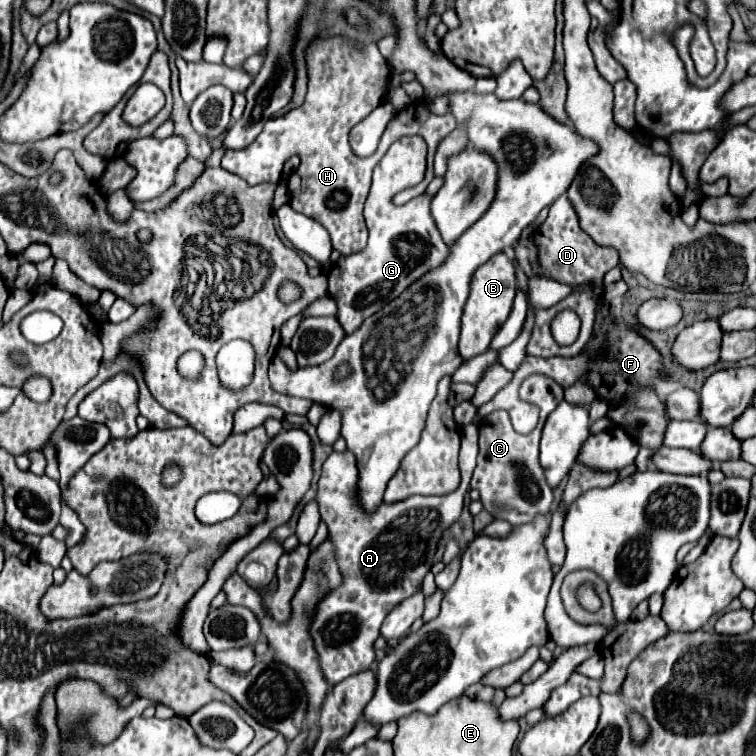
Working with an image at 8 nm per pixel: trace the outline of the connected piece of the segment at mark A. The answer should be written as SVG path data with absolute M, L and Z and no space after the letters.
M469 424L461 428L461 452L459 452L458 464L461 473L461 484L455 492L445 494L445 496L409 496L399 502L381 502L377 510L367 512L363 504L359 502L359 470L355 464L355 456L347 450L343 454L331 452L331 456L323 464L323 474L319 480L319 492L317 492L317 502L319 502L319 512L321 520L329 528L329 540L333 542L335 548L335 560L339 566L339 572L343 576L343 582L327 592L317 606L313 608L313 620L311 620L311 640L319 658L319 668L323 672L323 678L329 682L329 686L339 684L341 680L369 670L375 662L375 650L373 644L379 638L379 628L385 616L403 600L413 596L415 592L421 590L421 582L425 574L433 566L433 554L437 552L437 544L443 536L445 530L449 530L461 516L463 512L463 502L469 492L469 480L475 470L475 458L479 450L479 424Z

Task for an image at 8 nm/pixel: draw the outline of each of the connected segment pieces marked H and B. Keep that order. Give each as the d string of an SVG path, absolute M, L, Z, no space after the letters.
M333 36L333 38L313 38L305 50L305 62L309 78L305 104L293 108L285 116L271 118L265 124L263 132L257 136L257 140L247 148L227 150L221 160L221 166L247 180L249 186L255 186L259 182L279 180L283 162L291 154L299 154L301 164L297 168L297 174L293 174L291 178L289 204L293 206L295 212L305 214L323 224L331 234L333 248L339 250L343 256L347 256L363 250L367 244L363 204L369 194L373 168L385 156L389 146L407 134L421 134L423 140L427 142L425 178L415 188L405 188L399 194L395 194L393 204L401 206L425 192L435 176L435 148L453 128L456 128L457 122L455 116L451 114L437 116L429 108L415 108L413 102L401 112L397 112L395 118L387 124L387 130L383 134L377 152L369 158L359 158L351 152L349 132L355 124L371 114L387 96L388 78L391 74L387 60L381 56L377 44L359 46L351 38Z
M505 252L495 254L487 264L483 264L473 276L471 296L467 300L467 308L463 312L461 324L461 340L459 340L459 354L463 360L475 358L485 354L491 346L493 336L499 332L503 322L509 318L513 310L513 300L517 294L517 280L515 280L515 266L507 258Z

